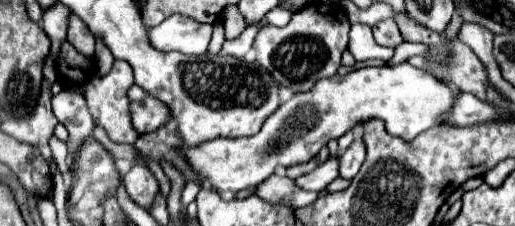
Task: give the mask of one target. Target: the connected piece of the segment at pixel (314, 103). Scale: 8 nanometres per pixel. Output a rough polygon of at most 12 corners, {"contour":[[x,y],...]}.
{"contour":[[407,62],[319,80],[251,138],[179,156],[217,192],[311,160],[369,118],[413,140],[459,90]]}

